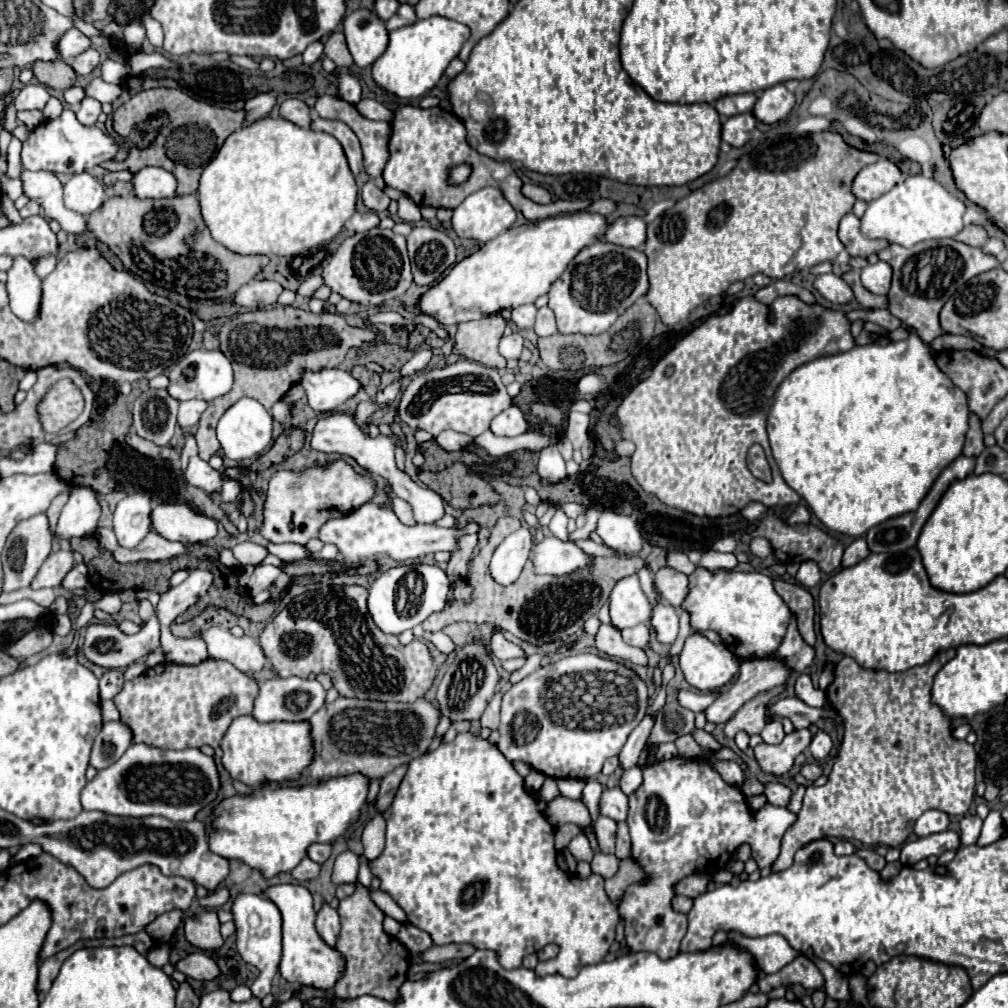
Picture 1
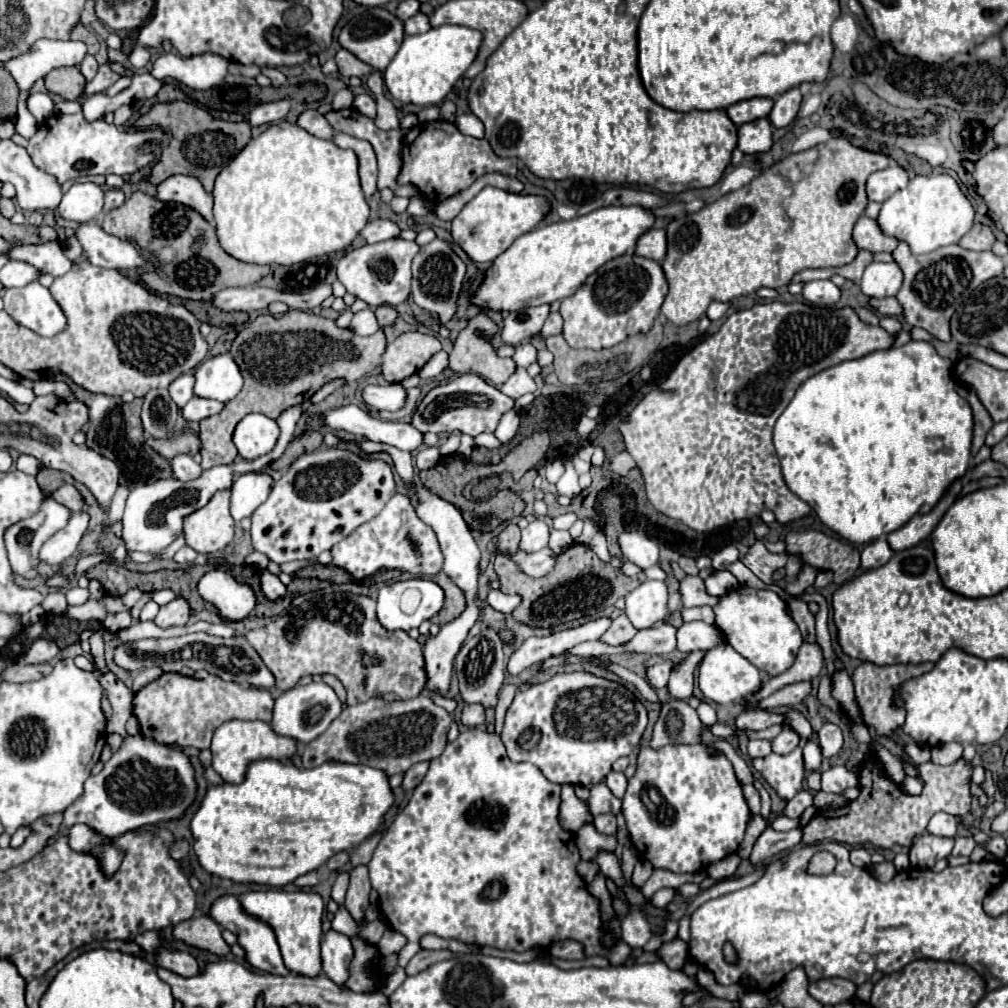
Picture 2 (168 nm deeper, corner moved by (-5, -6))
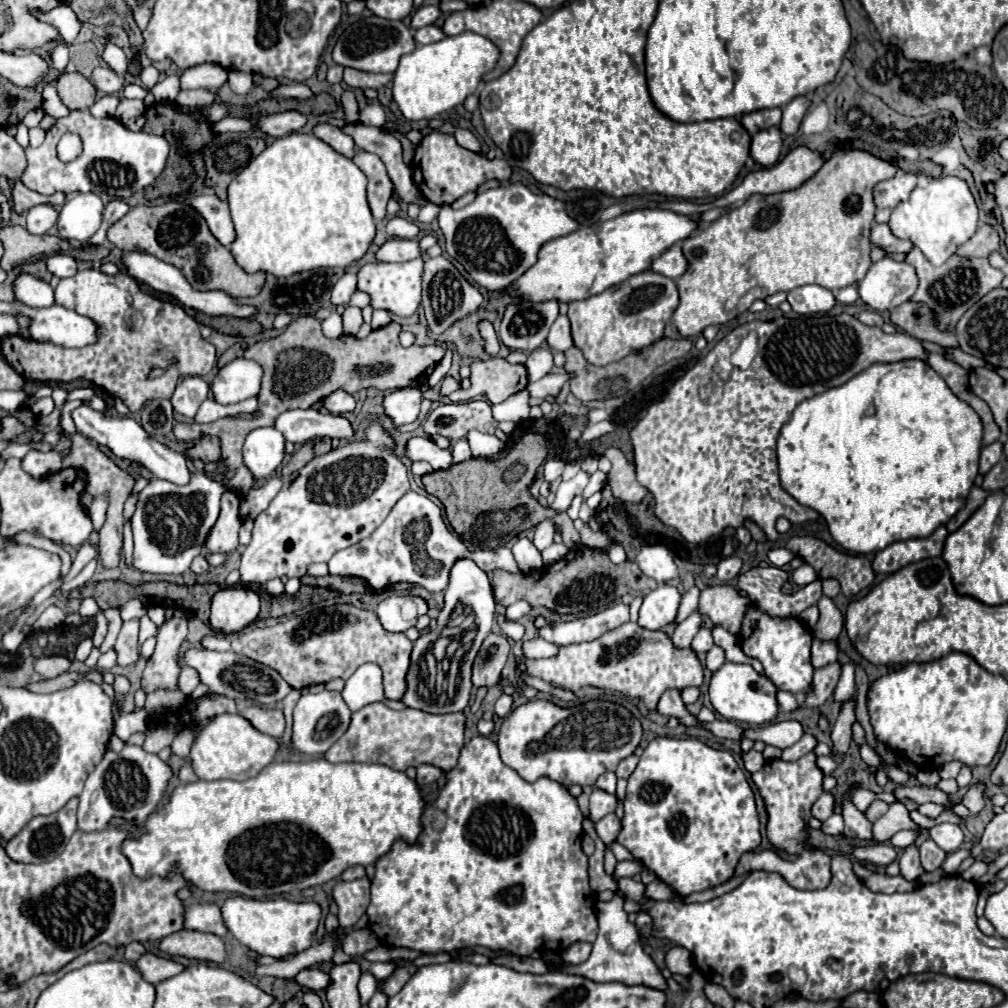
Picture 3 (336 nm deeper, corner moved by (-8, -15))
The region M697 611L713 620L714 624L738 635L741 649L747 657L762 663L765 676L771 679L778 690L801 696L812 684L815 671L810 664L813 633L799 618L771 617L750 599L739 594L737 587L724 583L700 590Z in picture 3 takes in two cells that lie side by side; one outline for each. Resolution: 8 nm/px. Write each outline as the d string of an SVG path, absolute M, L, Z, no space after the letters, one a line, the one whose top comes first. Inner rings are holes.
M724 583L713 585L700 590L697 611L701 616L713 620L714 624L728 629L730 633L738 635L741 620L750 599L739 594L737 587Z
M750 603L741 620L738 636L743 653L762 663L765 676L771 679L778 690L801 696L812 684L815 671L810 664L813 633L801 623L799 618L771 617L767 611L763 611L755 603Z

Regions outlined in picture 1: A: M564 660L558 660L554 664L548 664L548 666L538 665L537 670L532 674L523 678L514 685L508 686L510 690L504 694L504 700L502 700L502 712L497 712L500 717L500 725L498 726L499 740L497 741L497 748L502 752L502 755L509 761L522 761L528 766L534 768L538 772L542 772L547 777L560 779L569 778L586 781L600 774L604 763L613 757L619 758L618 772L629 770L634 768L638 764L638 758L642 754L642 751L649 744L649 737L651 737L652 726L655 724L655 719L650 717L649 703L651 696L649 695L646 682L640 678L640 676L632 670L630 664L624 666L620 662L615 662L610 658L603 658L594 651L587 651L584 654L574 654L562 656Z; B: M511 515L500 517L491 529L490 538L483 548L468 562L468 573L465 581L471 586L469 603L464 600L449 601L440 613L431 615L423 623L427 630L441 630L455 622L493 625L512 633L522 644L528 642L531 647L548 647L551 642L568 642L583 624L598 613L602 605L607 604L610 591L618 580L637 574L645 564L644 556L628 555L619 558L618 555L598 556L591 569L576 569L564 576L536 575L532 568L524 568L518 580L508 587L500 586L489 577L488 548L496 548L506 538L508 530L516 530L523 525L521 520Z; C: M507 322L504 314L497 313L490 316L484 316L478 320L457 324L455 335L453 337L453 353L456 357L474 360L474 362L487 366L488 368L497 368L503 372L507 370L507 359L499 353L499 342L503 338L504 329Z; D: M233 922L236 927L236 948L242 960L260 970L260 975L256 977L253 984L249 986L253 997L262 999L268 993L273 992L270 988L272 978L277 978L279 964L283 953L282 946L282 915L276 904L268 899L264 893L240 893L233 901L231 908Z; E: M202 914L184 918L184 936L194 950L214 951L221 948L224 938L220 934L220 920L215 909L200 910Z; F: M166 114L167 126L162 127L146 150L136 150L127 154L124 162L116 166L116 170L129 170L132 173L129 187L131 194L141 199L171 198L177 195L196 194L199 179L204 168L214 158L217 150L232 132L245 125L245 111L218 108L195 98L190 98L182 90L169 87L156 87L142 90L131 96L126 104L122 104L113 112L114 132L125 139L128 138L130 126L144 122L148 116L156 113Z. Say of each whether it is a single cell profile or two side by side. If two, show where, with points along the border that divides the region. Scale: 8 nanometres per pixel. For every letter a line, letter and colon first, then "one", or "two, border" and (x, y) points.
A: two, border (648, 714), (627, 736), (618, 756)
B: one
C: one
D: one
E: one
F: two, border (132, 174), (147, 165), (166, 169), (176, 180), (175, 192), (177, 194)

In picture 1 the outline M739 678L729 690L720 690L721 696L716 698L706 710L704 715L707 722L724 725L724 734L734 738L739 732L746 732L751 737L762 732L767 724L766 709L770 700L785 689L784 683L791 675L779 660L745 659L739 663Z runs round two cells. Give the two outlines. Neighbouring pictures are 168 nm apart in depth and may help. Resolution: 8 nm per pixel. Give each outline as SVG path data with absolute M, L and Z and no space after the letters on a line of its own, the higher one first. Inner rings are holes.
M765 657L745 659L739 663L738 674L734 685L729 690L720 690L721 696L703 711L707 722L725 724L748 700L786 683L791 672L779 660Z
M780 685L772 690L761 692L743 704L736 714L725 722L724 734L728 738L734 738L739 732L746 732L751 737L762 732L767 724L766 709L770 700L777 694L783 692L785 685Z

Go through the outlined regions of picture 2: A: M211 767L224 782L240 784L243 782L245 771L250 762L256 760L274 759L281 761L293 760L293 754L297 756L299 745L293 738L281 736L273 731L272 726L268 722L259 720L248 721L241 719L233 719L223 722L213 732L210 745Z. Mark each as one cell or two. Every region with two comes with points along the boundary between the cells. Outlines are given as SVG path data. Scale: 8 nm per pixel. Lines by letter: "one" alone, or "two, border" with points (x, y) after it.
A: one

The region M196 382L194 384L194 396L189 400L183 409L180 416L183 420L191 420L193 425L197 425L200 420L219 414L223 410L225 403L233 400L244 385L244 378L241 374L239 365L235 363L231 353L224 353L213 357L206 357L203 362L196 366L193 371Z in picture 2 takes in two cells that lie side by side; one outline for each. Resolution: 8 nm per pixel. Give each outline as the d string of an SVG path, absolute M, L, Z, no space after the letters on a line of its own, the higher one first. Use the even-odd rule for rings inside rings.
M231 353L206 357L193 373L196 378L193 393L200 398L227 403L241 392L244 385L241 369Z
M196 395L189 400L183 409L181 409L180 416L183 420L191 420L193 425L197 425L200 420L208 418L208 416L214 416L219 414L225 406L224 402L218 402L217 400L200 398Z

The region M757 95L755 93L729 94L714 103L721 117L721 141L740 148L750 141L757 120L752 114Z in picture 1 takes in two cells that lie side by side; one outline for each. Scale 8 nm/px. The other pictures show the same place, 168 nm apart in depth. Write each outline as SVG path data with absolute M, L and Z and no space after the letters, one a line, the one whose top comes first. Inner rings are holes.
M755 93L729 94L729 96L723 96L716 100L713 106L723 119L753 110L756 99Z
M752 111L723 118L721 121L721 141L730 146L740 148L750 141L757 120Z

